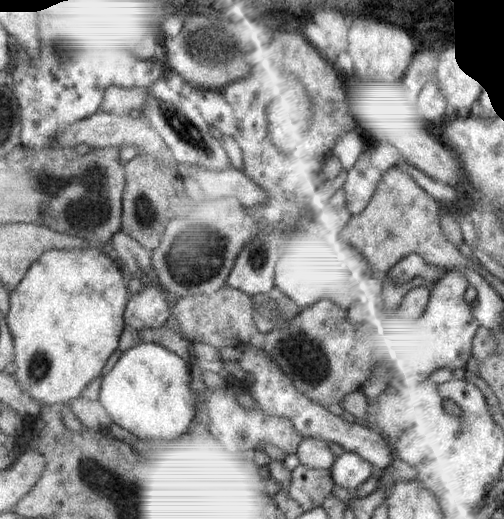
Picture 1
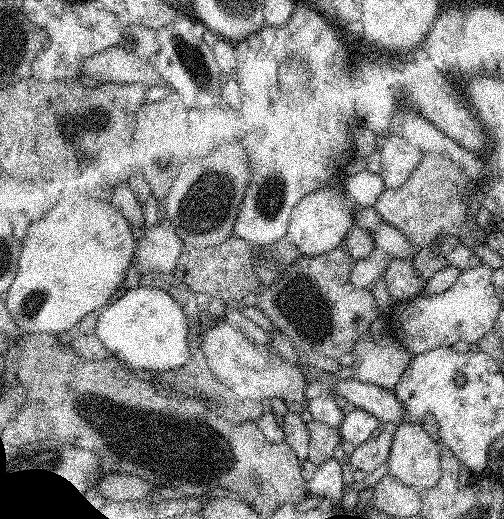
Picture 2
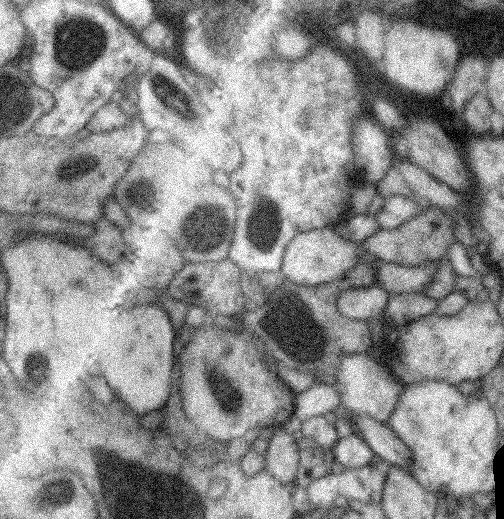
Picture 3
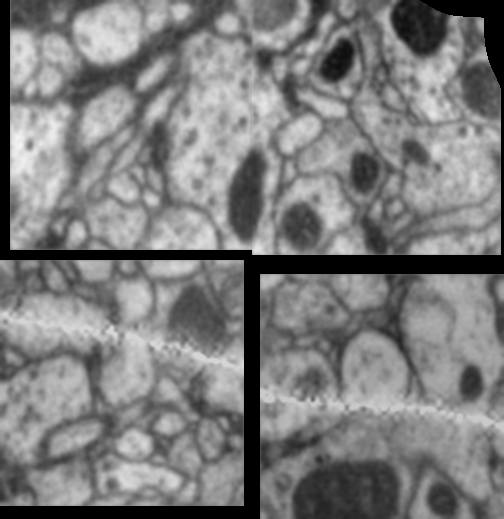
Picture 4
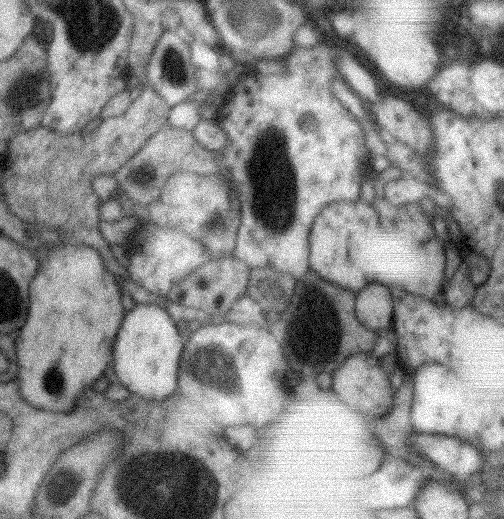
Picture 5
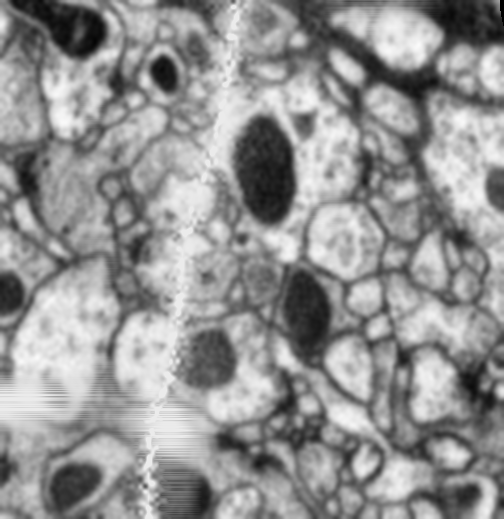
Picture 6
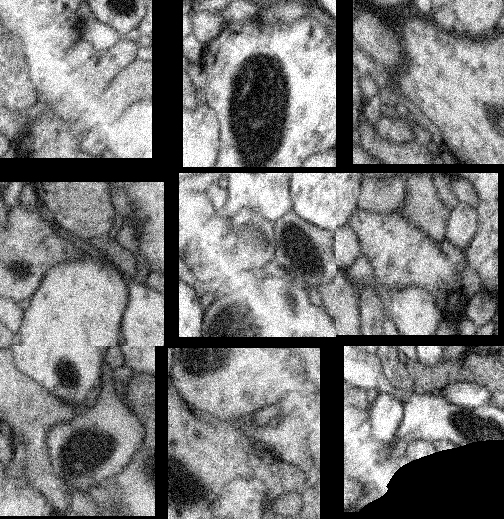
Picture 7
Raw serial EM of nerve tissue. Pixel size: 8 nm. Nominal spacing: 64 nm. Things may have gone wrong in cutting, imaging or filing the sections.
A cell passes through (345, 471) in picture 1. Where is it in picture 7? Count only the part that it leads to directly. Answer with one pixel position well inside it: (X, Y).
(388, 412)

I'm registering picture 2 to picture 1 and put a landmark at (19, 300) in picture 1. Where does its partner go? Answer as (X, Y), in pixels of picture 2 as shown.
(32, 239)

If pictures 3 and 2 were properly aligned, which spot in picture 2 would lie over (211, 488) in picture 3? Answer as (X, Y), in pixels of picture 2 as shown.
(241, 434)

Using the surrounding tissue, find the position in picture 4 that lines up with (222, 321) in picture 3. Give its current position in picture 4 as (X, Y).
(289, 351)

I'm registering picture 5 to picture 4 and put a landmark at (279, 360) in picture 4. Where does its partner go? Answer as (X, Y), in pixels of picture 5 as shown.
(244, 340)

